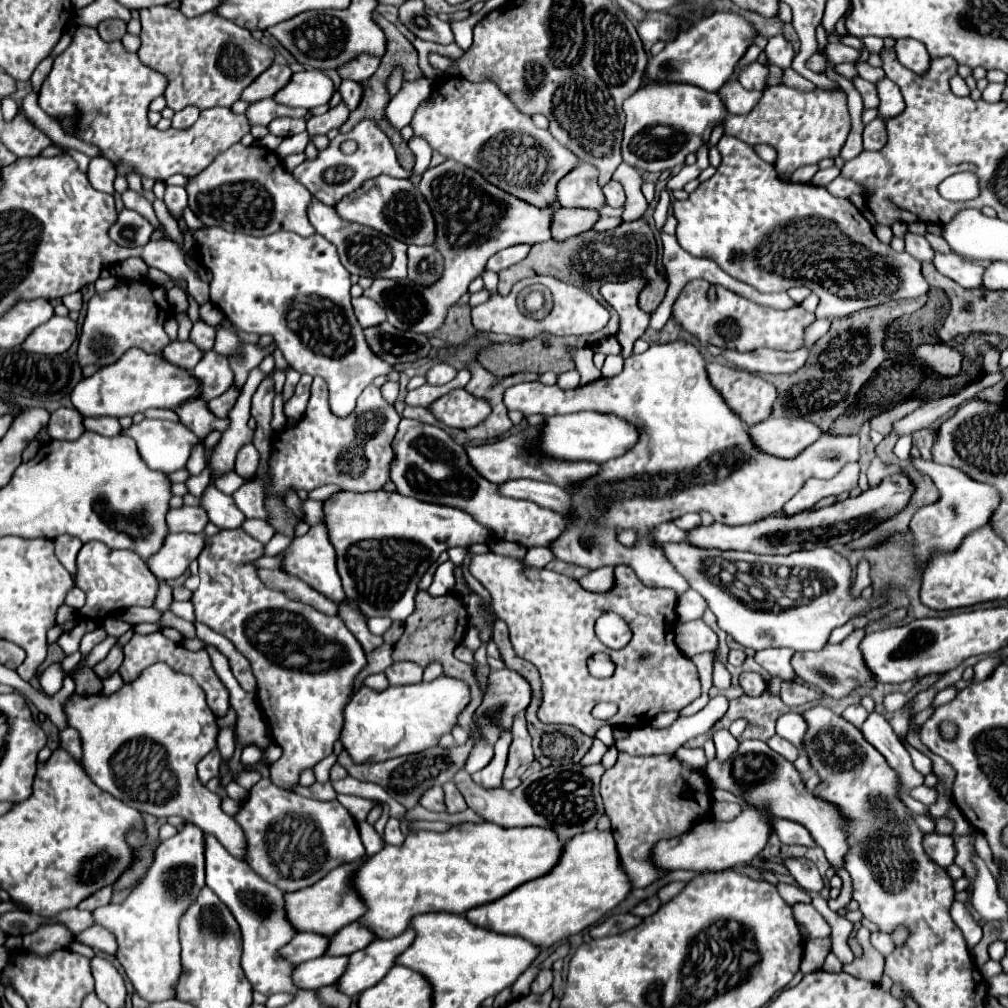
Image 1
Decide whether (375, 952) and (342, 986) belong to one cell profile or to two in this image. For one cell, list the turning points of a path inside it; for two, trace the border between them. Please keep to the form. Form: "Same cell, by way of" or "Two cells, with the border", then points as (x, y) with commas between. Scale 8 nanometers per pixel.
Same cell, by way of (383, 968)

